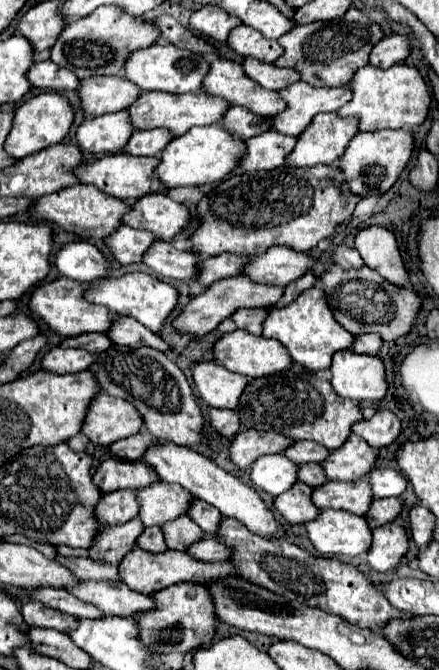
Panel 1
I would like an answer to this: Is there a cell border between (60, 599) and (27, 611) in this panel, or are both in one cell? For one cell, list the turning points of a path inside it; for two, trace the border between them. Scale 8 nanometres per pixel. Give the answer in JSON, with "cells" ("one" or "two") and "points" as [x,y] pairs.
{"cells":"two","points":[[26,599],[34,599],[43,602],[47,607],[60,610],[60,612],[65,612],[66,614],[71,614],[72,616],[75,616],[79,619]]}

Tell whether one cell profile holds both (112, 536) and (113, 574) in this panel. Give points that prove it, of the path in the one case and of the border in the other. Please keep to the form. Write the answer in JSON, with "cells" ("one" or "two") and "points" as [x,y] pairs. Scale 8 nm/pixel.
{"cells":"two","points":[[58,555],[65,556],[65,558],[93,558],[94,560],[119,564]]}

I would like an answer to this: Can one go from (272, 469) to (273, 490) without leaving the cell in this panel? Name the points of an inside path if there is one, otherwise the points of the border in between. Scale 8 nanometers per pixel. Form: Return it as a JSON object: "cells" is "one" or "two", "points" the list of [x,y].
{"cells":"one","points":[[270,480]]}

